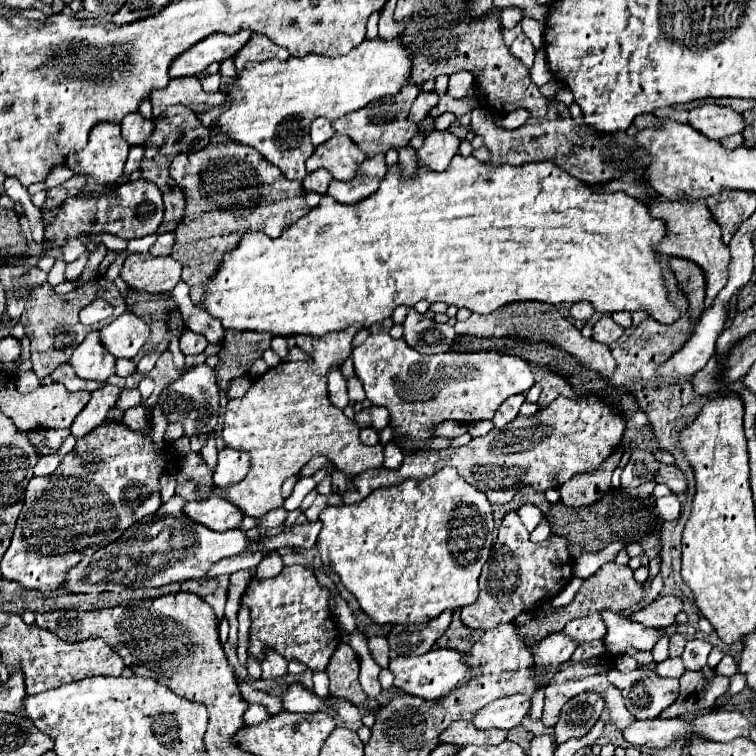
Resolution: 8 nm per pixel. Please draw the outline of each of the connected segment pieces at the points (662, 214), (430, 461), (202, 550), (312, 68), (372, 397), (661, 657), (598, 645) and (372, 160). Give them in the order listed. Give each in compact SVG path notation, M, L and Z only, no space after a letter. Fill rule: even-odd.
M661 197L659 203L649 205L649 211L653 217L659 217L667 227L667 235L657 245L657 253L669 255L669 257L675 255L675 257L691 259L705 271L705 279L707 279L705 307L709 307L713 303L715 295L727 283L727 259L731 259L731 255L727 251L727 245L721 241L719 225L715 223L707 205L705 203L679 203L679 201L669 201L669 199Z
M557 397L545 409L539 409L533 417L517 417L501 429L491 429L485 437L475 437L463 447L449 447L441 451L405 451L405 461L399 469L369 469L357 475L353 481L357 489L347 489L341 493L343 503L359 503L373 489L401 485L407 479L427 479L439 469L451 465L459 475L481 493L487 495L489 503L507 503L515 495L517 487L533 485L537 491L549 487L561 487L571 475L593 471L599 461L619 445L625 423L619 413L603 405L597 397L567 399Z
M173 495L167 503L163 503L159 507L159 511L155 515L147 517L141 523L131 525L115 543L109 543L107 547L103 547L103 551L97 551L93 557L87 557L77 567L73 567L71 575L67 575L67 579L65 579L65 589L71 593L103 593L103 591L121 593L127 587L131 587L131 589L161 587L161 585L167 585L173 581L203 579L203 577L207 577L209 569L217 561L221 561L225 557L239 555L251 547L251 539L241 529L229 529L223 533L211 531L211 529L203 527L201 523L195 523L193 519L189 519L185 515L183 507L185 507L185 499L181 495Z
M377 35L375 39L365 37L347 55L329 57L329 55L307 53L303 57L289 57L285 61L267 59L261 63L251 63L243 69L241 75L237 75L237 83L227 87L227 95L231 95L231 107L219 117L217 125L223 131L227 131L233 141L257 147L257 151L263 157L267 157L273 165L277 165L287 179L303 181L307 177L305 159L313 151L313 145L309 145L309 135L307 135L311 123L317 117L339 119L357 109L363 109L373 99L385 95L397 95L401 87L411 81L411 61L413 61L413 51L409 43L405 43L403 35L397 35L391 41L385 41Z
M389 333L369 335L365 343L353 349L351 359L367 399L373 405L387 407L395 433L411 437L421 449L423 441L431 437L433 425L443 421L473 423L493 419L497 407L509 395L525 393L533 385L531 367L519 357L493 351L421 355L403 339L393 339Z
M663 635L663 637L655 643L655 647L651 649L655 663L661 663L661 661L665 661L665 659L667 659L667 655L669 655L669 651L667 651L667 643L669 643L669 637L667 637L667 635Z
M595 641L595 643L581 643L577 649L575 649L575 655L573 655L573 661L585 661L585 659L591 659L591 657L599 657L605 653L605 647L601 641Z
M383 155L369 157L359 165L357 175L351 181L333 179L327 193L339 203L347 203L347 205L357 203L359 199L365 199L367 195L371 195L377 189L379 179L383 179L385 171L387 171L387 165L385 165Z

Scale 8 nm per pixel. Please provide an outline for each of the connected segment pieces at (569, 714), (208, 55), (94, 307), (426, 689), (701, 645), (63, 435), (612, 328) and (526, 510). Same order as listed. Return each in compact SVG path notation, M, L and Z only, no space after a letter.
M581 693L569 699L563 705L559 721L553 727L555 741L565 743L573 737L587 735L587 731L599 721L603 707L605 707L603 699L595 693Z
M239 31L235 35L225 35L225 33L215 33L199 43L195 43L189 51L183 51L177 55L177 59L171 61L169 75L171 77L193 77L199 75L211 65L213 61L225 61L247 43L247 37L251 37L251 31Z
M101 299L89 303L79 313L83 325L91 325L91 323L97 323L97 321L105 321L111 315L113 315L113 307L109 303L105 303L105 301L101 301Z
M433 649L419 657L395 657L391 659L389 669L395 675L395 687L399 691L421 699L441 699L451 689L463 685L481 671L481 665L469 665L465 659L467 653L461 653L457 649Z
M691 639L691 641L687 641L685 651L681 655L685 669L701 671L707 665L707 655L709 655L711 649L713 647L711 647L709 641L703 641L703 639Z
M49 429L47 431L47 437L45 437L45 443L49 449L57 449L63 445L63 441L71 435L69 429Z
M603 317L593 327L593 339L605 345L615 343L623 335L623 327L619 327L611 317Z
M525 503L525 505L521 505L521 507L517 509L517 513L519 513L523 525L525 525L529 531L533 531L533 529L537 527L537 523L541 521L541 517L543 517L541 509L535 507L533 503Z

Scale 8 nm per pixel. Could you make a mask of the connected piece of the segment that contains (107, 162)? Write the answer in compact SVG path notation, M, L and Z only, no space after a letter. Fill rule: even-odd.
M99 123L91 129L87 147L67 155L67 167L79 175L91 175L99 185L111 185L117 183L123 175L127 151L129 151L129 143L121 137L121 127L117 123Z

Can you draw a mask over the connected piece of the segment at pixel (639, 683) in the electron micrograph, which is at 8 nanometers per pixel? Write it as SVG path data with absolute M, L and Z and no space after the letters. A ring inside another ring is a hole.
M647 667L627 673L613 669L611 683L621 691L635 719L655 719L679 697L679 679L661 679Z

